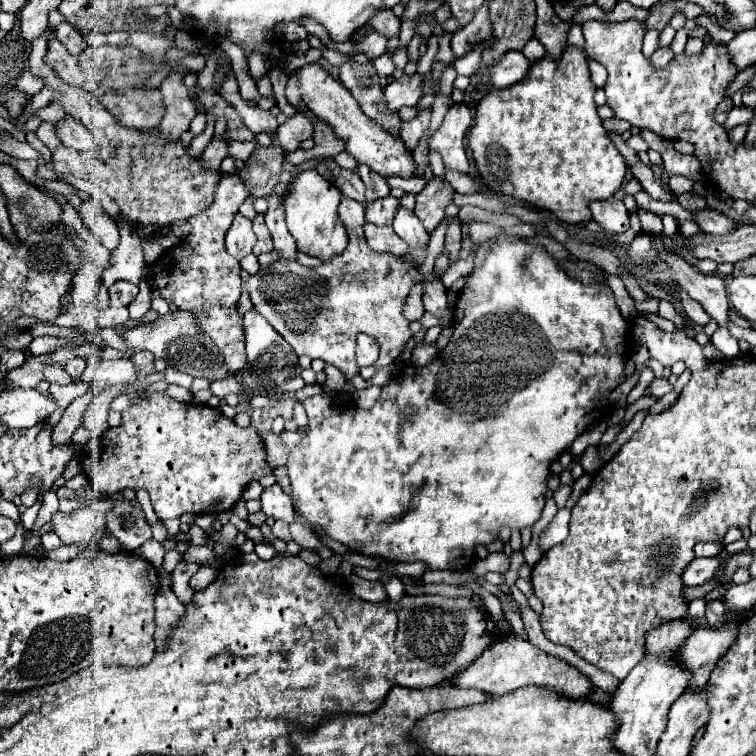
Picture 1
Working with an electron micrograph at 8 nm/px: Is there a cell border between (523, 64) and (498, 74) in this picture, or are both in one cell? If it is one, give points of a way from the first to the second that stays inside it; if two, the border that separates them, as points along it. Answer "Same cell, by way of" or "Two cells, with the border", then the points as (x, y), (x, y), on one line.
Same cell, by way of (502, 74)

